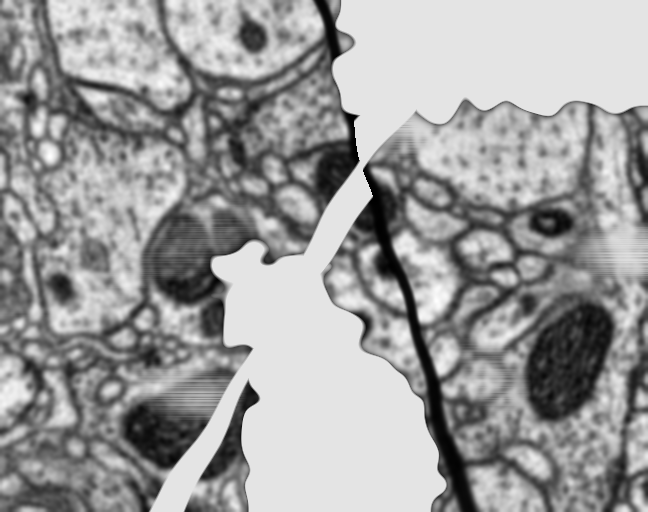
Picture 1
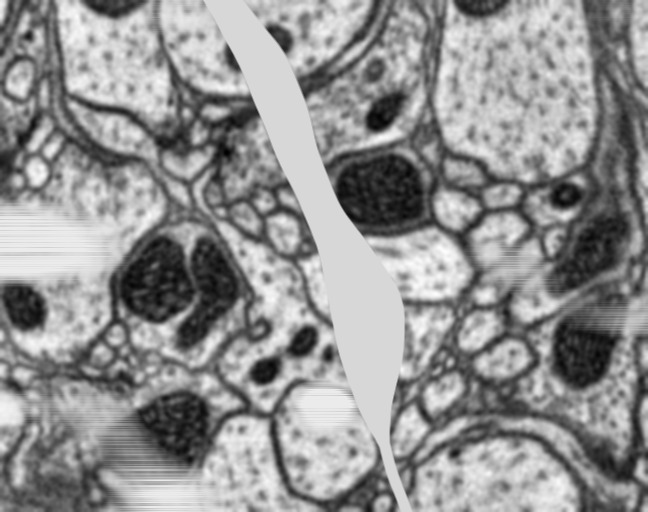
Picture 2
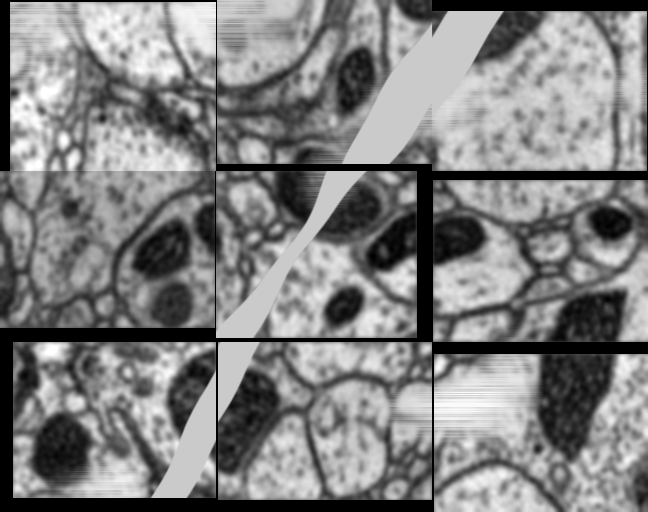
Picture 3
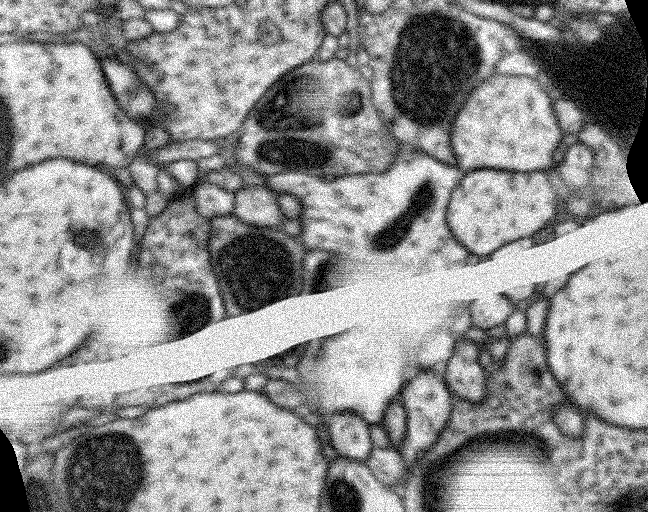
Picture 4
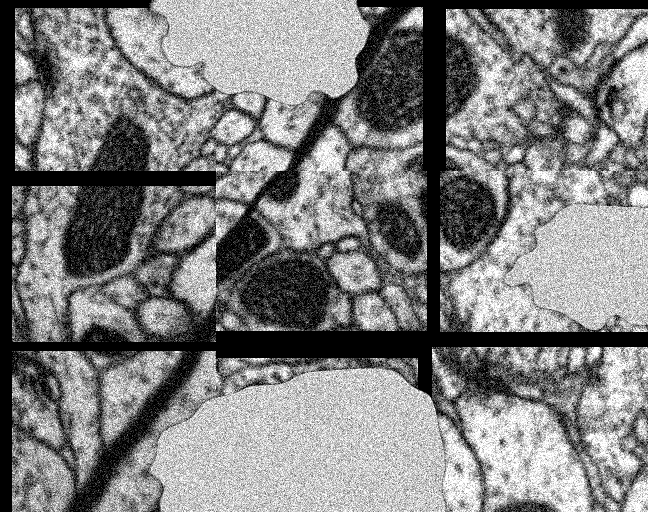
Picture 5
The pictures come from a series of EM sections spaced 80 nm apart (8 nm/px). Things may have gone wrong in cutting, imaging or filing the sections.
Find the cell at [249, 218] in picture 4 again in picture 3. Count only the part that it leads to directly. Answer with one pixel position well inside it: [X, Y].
[241, 195]

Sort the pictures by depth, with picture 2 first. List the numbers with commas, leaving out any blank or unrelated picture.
2, 1, 4, 5, 3

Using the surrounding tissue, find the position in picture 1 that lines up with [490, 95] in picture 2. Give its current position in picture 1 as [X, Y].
[467, 119]

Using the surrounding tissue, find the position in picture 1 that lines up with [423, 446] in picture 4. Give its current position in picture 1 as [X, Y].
[528, 312]

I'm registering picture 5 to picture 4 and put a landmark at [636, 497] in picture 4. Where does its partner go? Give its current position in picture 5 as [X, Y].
[48, 59]

